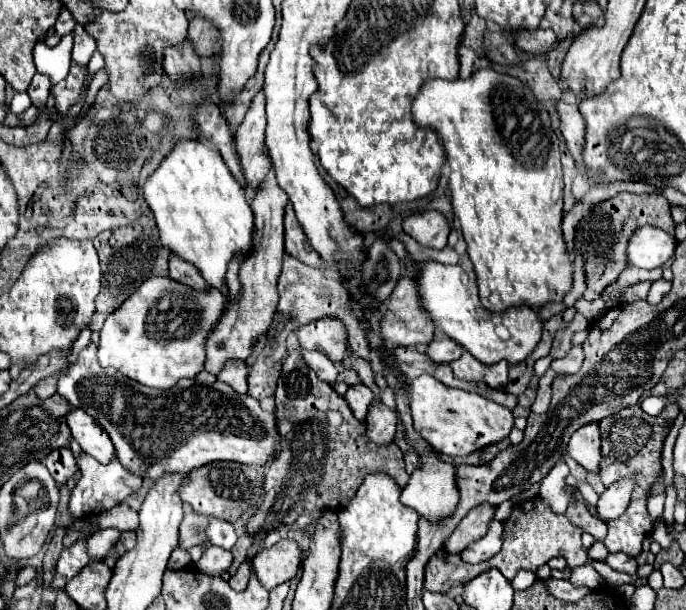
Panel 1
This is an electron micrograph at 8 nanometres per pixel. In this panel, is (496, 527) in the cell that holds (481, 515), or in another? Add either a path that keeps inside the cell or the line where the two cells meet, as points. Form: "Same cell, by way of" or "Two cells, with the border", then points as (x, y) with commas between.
Two cells, with the border (460, 554), (473, 541), (485, 536), (488, 524), (494, 520)

